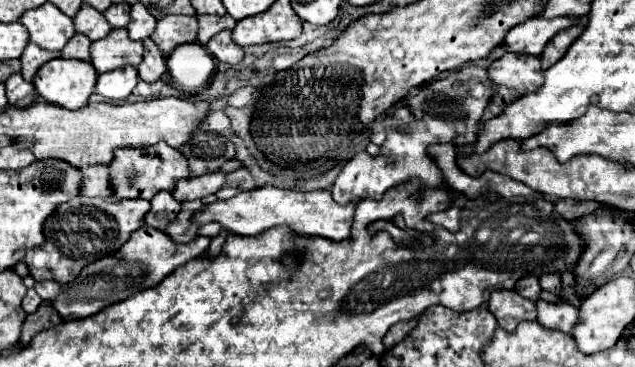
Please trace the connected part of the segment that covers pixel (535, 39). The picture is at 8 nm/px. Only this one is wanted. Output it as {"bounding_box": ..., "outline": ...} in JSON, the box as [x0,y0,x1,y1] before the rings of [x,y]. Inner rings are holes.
{"bounding_box":[505,16,585,56],"outline":[[[535,16],[531,20],[525,20],[523,24],[517,24],[511,28],[511,32],[505,36],[507,50],[521,52],[521,54],[533,54],[539,56],[545,48],[545,44],[555,36],[555,32],[561,32],[565,28],[571,28],[575,24],[583,24],[585,18],[553,18],[547,20],[543,16]]]}

